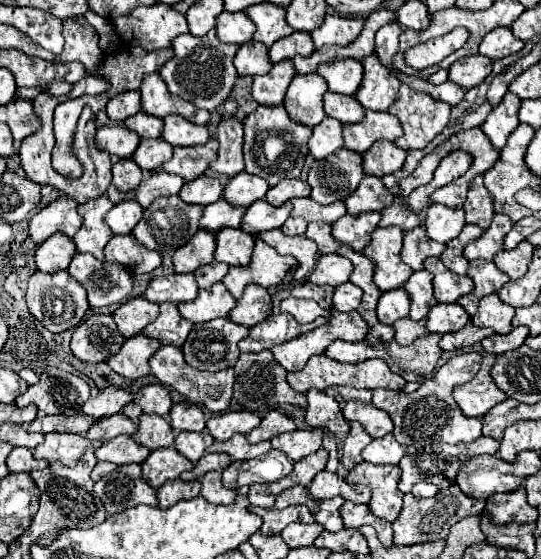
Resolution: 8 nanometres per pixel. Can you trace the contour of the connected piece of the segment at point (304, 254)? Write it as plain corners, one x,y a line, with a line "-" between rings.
272,229
272,231
264,231
258,237
262,237
268,245
272,245
280,255
292,255
298,259
300,267
294,275
296,281
304,279
316,265
316,245
314,241
310,241
308,237
288,237
284,235
280,229

